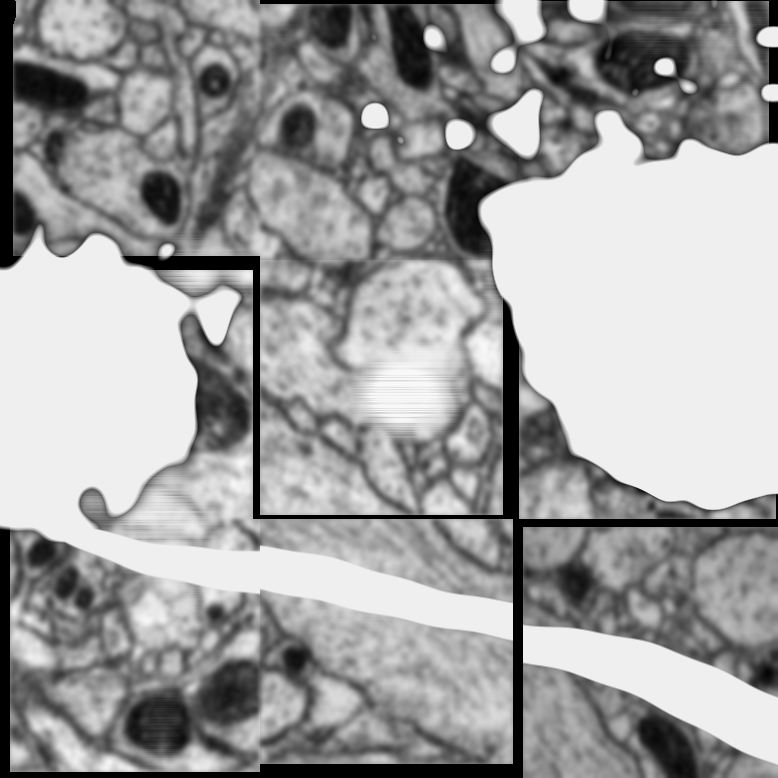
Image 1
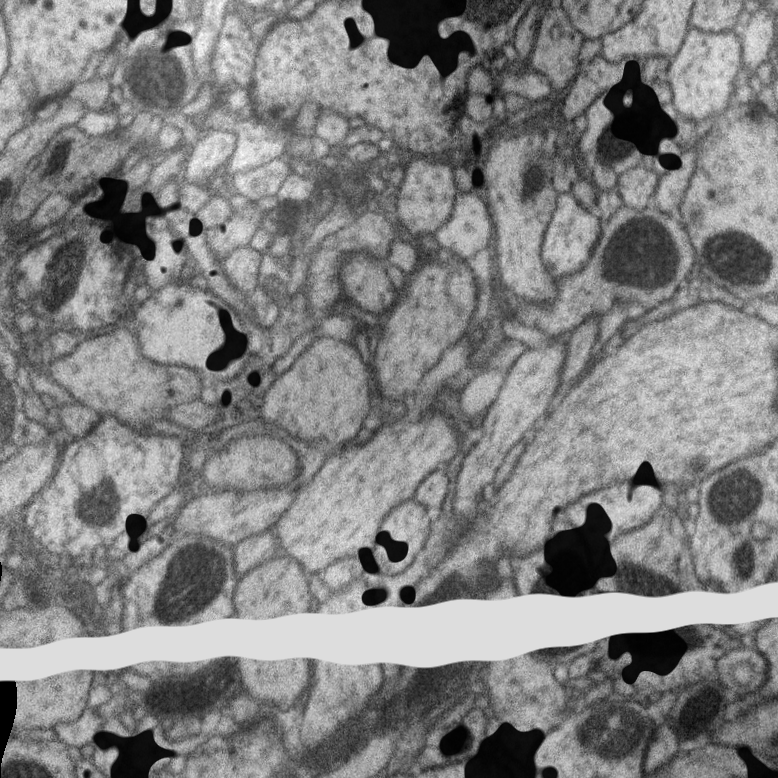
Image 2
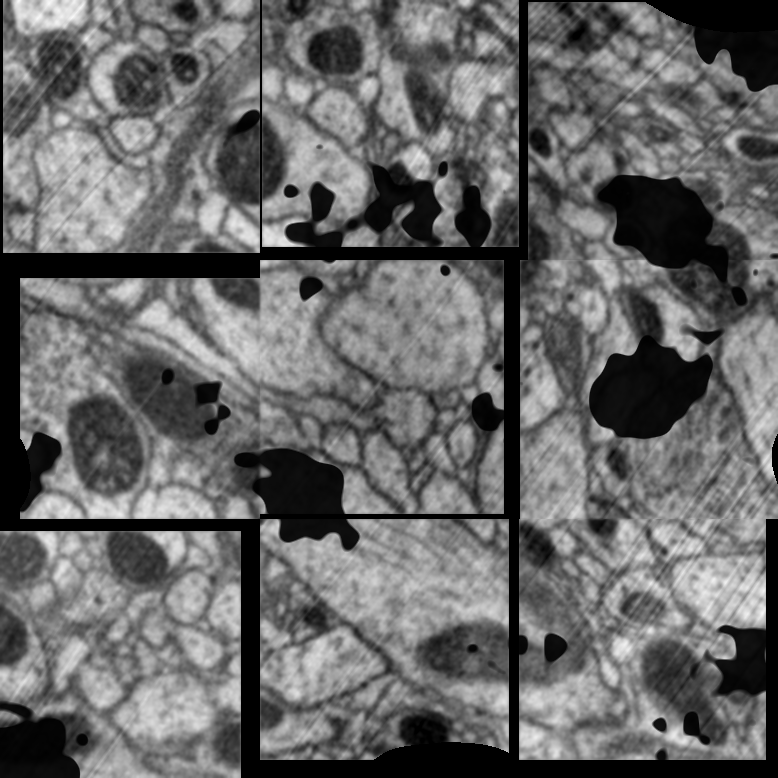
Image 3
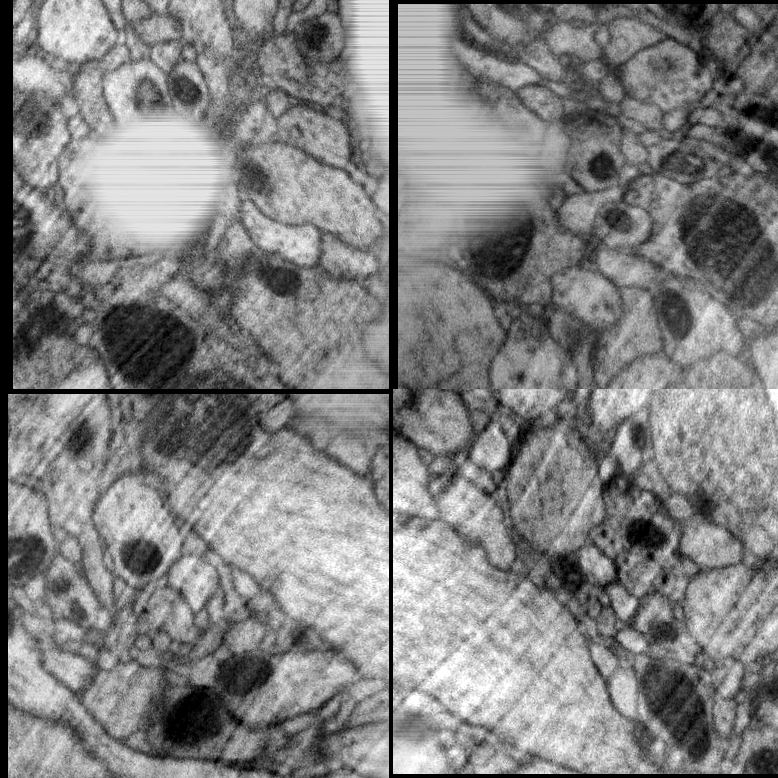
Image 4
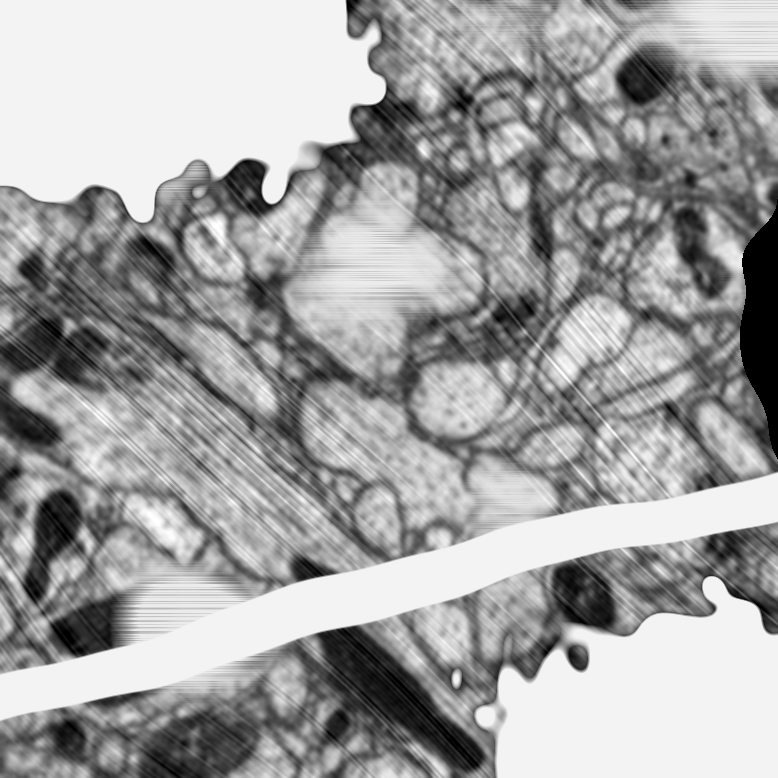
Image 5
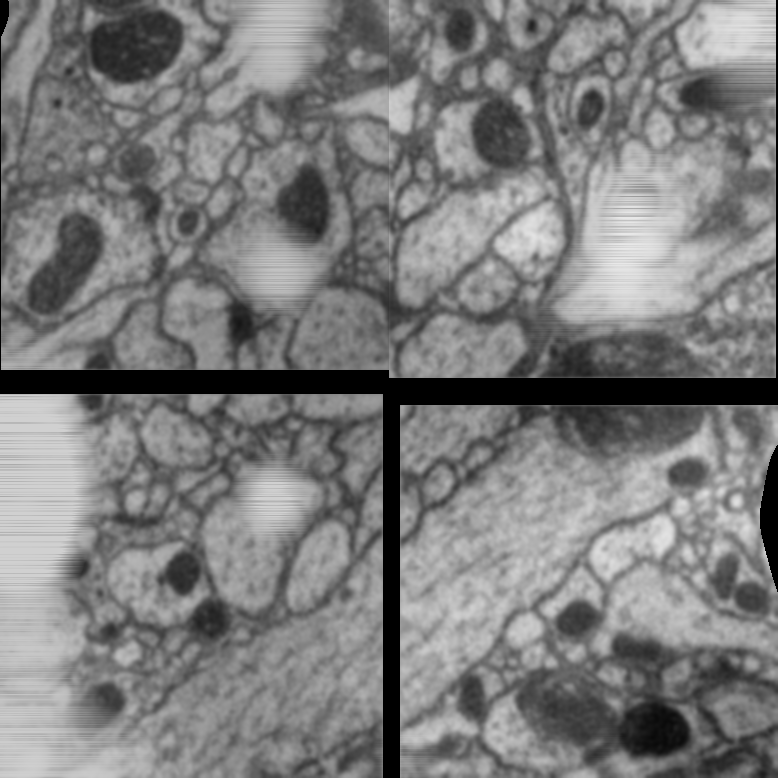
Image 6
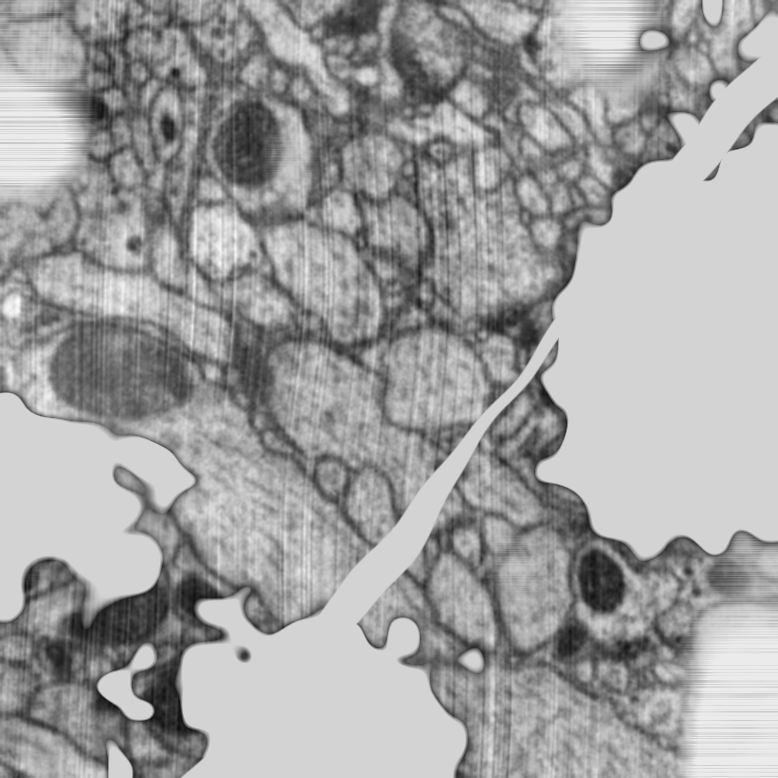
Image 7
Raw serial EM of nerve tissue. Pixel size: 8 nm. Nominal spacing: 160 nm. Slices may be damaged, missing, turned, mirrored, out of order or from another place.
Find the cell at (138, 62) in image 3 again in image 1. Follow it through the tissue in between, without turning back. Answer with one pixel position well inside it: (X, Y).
(143, 98)

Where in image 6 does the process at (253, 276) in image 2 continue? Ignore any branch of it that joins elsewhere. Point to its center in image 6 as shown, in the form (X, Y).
(221, 204)

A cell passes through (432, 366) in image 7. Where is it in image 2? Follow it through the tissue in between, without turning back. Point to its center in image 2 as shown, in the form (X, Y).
(330, 390)

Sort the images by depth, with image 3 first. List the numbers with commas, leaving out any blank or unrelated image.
3, 4, 1, 6, 7, 5, 2

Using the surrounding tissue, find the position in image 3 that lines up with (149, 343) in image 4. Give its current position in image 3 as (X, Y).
(144, 368)

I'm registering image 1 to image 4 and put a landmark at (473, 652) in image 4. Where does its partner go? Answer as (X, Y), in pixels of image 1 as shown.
(470, 670)

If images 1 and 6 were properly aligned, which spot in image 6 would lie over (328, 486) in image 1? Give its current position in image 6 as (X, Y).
(449, 518)

